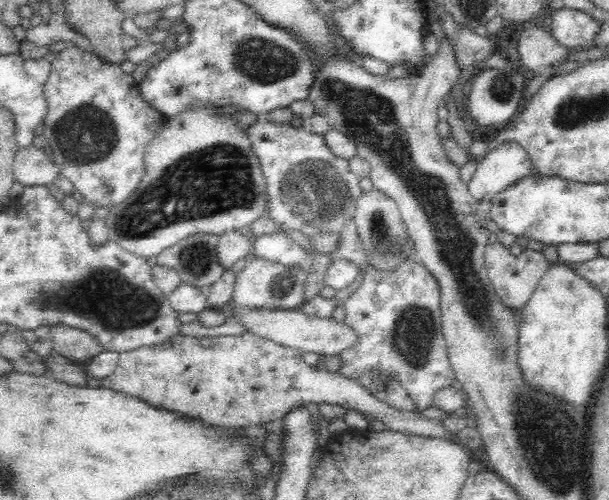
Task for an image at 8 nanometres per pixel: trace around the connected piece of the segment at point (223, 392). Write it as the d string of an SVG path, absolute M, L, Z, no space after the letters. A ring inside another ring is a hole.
M252 331L244 335L221 335L194 337L180 332L164 338L159 344L140 346L119 353L116 369L108 378L100 381L100 386L122 394L128 393L145 401L156 409L176 413L182 419L198 419L204 427L245 428L270 423L284 418L294 407L312 407L320 403L336 404L356 410L364 415L372 415L384 423L385 429L407 434L422 434L438 438L454 438L437 420L426 419L417 410L394 408L386 402L376 399L364 390L355 380L336 372L327 372L308 365L302 353L296 349L286 348L268 338L260 337Z

